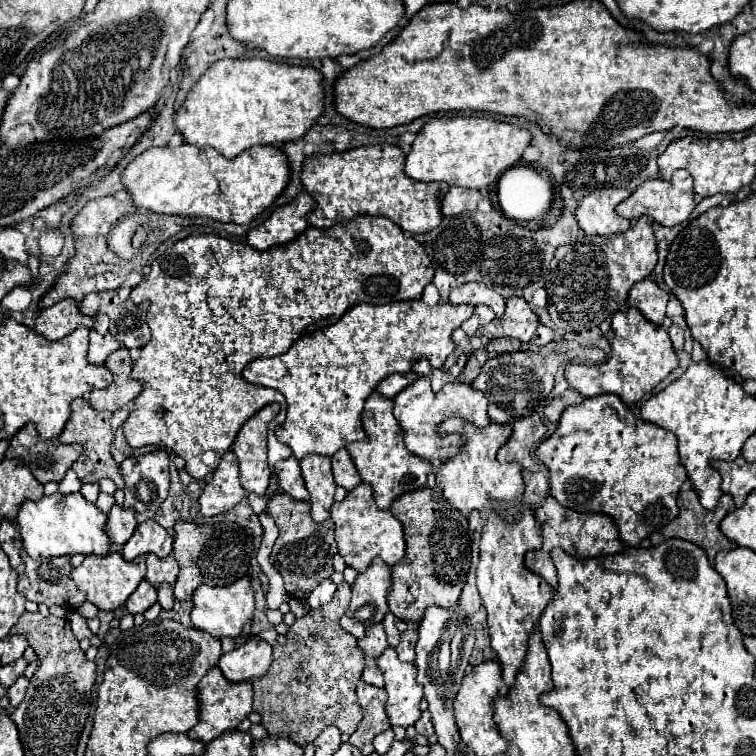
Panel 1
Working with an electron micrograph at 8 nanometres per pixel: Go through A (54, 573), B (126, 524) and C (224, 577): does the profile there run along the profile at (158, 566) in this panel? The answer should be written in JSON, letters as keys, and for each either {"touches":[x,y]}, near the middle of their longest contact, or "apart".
{"A":"apart","B":"apart","C":{"touches":[178,565]}}

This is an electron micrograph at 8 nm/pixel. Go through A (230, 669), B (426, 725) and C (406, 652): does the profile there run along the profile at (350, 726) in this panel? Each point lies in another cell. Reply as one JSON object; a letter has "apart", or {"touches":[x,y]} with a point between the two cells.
{"A":{"touches":[269,665]},"B":"apart","C":"apart"}

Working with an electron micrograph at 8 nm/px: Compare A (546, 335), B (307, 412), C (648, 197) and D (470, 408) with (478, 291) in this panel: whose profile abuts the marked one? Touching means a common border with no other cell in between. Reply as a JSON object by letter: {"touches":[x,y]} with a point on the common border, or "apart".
{"A":"apart","B":{"touches":[461,304]},"C":"apart","D":"apart"}

